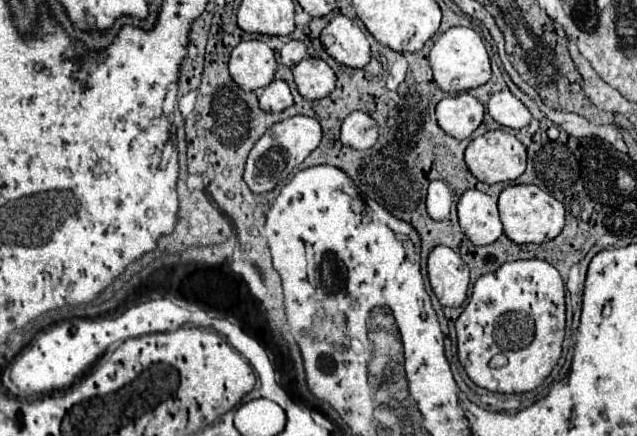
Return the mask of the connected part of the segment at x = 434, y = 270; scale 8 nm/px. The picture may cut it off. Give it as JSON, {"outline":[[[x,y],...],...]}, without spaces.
{"outline":[[[437,245],[427,257],[427,275],[433,293],[445,307],[459,307],[467,297],[469,267],[447,245]]]}

